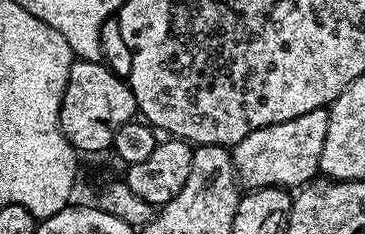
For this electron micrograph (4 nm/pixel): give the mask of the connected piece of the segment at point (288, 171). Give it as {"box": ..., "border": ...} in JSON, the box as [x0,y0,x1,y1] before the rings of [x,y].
{"box":[232,108,329,190],"border":[[[323,108],[304,112],[296,120],[284,120],[244,136],[232,147],[234,173],[243,187],[263,190],[269,186],[301,188],[311,181],[313,174],[319,173],[318,161],[328,136],[329,109]]]}

